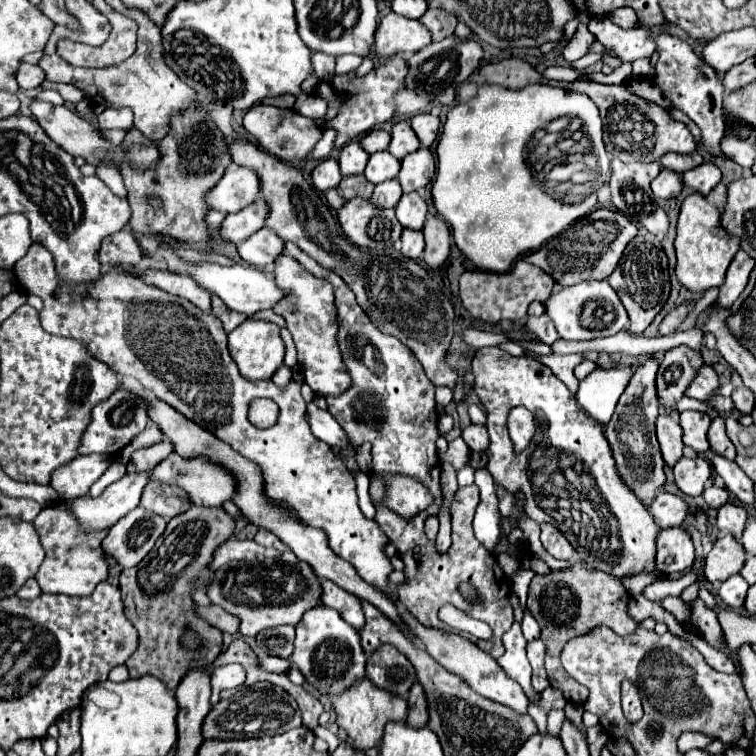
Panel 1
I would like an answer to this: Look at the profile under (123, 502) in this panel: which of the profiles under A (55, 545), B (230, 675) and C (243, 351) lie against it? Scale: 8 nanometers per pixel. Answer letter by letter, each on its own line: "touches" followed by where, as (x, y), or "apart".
A: touches (78, 520)
B: apart
C: apart

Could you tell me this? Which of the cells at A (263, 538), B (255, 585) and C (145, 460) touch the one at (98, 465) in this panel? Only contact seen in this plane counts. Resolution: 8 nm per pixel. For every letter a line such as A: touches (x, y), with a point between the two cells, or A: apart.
A: apart
B: apart
C: apart

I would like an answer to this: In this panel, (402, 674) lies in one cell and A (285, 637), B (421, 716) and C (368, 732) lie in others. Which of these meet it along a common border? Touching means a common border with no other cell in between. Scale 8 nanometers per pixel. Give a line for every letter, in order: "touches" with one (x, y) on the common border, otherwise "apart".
A: apart
B: touches (409, 688)
C: touches (383, 687)

